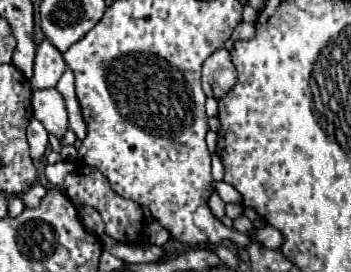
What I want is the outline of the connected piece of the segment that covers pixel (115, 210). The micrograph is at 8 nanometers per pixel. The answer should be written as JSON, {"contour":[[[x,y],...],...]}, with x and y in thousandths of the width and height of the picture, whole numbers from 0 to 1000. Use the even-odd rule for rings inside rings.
{"contour":[[[177,588],[165,603],[137,603],[128,614],[128,647],[148,684],[182,691],[182,706],[194,713],[194,728],[211,743],[211,757],[262,757],[285,779],[291,809],[302,816],[302,860],[330,875],[336,890],[393,890],[399,860],[405,860],[405,772],[382,735],[359,735],[348,721],[336,721],[319,691],[313,669],[302,662],[302,647],[291,647],[291,632],[279,632],[274,618],[256,618],[251,603],[234,603],[222,588]]]}

